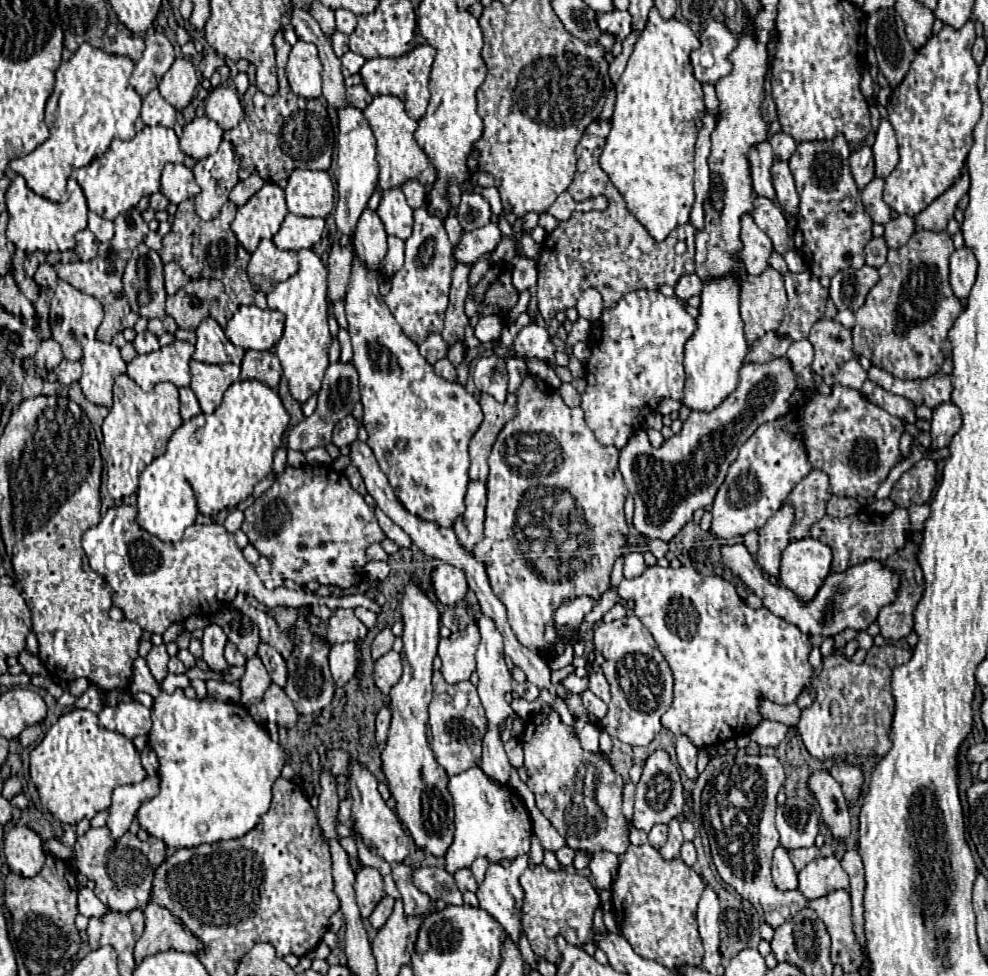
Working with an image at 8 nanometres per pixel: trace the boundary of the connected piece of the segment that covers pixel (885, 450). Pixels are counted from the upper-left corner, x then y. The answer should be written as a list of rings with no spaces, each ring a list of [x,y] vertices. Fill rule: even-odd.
[[[836,383],[830,395],[812,393],[800,407],[800,421],[808,461],[814,469],[822,469],[830,477],[830,489],[836,497],[874,497],[890,469],[902,461],[898,443],[904,433],[904,423],[864,399],[856,389]]]

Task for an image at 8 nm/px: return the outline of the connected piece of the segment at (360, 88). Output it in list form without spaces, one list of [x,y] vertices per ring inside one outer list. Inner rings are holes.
[[[356,85],[356,87],[346,89],[346,101],[358,109],[366,109],[372,101],[372,95],[366,91],[364,85]]]

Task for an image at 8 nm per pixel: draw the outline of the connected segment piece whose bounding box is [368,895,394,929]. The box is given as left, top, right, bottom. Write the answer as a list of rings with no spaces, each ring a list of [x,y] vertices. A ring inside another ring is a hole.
[[[386,895],[386,897],[378,903],[378,907],[374,909],[374,913],[368,917],[368,919],[370,919],[370,925],[372,925],[374,929],[380,929],[380,927],[388,921],[388,917],[392,915],[392,907],[394,907],[394,899]]]

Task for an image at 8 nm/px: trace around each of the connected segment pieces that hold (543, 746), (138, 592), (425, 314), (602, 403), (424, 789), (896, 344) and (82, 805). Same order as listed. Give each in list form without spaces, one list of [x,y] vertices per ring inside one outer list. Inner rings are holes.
[[[556,711],[536,713],[528,717],[522,747],[524,767],[528,771],[526,785],[536,795],[536,805],[552,827],[566,839],[574,851],[624,853],[630,845],[630,821],[622,815],[622,777],[614,771],[602,753],[582,749],[580,739],[572,733],[574,725],[562,723]]]
[[[122,505],[112,507],[102,516],[96,527],[90,527],[82,537],[82,547],[88,555],[90,567],[106,579],[112,587],[112,603],[120,607],[126,619],[138,623],[148,633],[164,633],[172,623],[182,623],[190,615],[214,615],[218,609],[226,607],[236,593],[248,593],[256,597],[266,607],[302,607],[302,605],[326,605],[331,609],[365,607],[379,614],[381,606],[365,595],[346,597],[323,597],[316,593],[290,591],[286,587],[276,587],[268,591],[252,565],[244,559],[242,549],[236,545],[234,535],[226,531],[224,525],[190,525],[184,531],[182,541],[162,543],[154,535],[142,531],[137,523],[137,507]],[[114,551],[128,561],[128,569],[110,573],[104,565],[104,557]]]
[[[426,207],[414,209],[414,231],[406,241],[406,261],[404,267],[390,277],[390,293],[384,297],[390,307],[394,319],[402,327],[402,331],[418,343],[422,335],[430,331],[442,331],[444,313],[448,307],[448,291],[450,291],[450,275],[454,269],[452,243],[448,241],[442,219],[434,217]]]
[[[650,289],[626,293],[614,307],[602,309],[602,315],[594,323],[594,331],[588,341],[590,357],[584,363],[586,391],[582,393],[582,405],[580,405],[584,411],[586,425],[592,429],[600,445],[604,447],[614,445],[616,449],[624,449],[630,435],[644,425],[646,415],[654,413],[662,399],[682,401],[684,345],[696,333],[696,327],[698,327],[696,319],[688,315],[682,299],[664,297],[660,291]]]
[[[412,579],[404,587],[402,597],[402,619],[404,619],[404,649],[402,663],[404,673],[400,681],[390,691],[390,711],[392,723],[386,747],[382,751],[384,775],[388,779],[388,787],[392,797],[396,799],[396,813],[404,827],[410,831],[414,843],[434,857],[444,857],[448,847],[452,845],[454,835],[454,811],[452,797],[446,789],[448,775],[438,765],[428,737],[428,703],[432,699],[432,661],[436,657],[436,647],[440,641],[440,613],[434,601],[420,589],[420,585]]]
[[[918,229],[906,245],[888,251],[888,261],[878,269],[880,281],[870,289],[864,307],[856,311],[856,327],[852,329],[852,337],[854,353],[858,357],[868,357],[872,365],[882,367],[898,379],[926,379],[942,367],[944,359],[950,355],[948,331],[954,319],[964,311],[962,301],[954,295],[948,281],[948,259],[952,251],[952,237],[946,231],[932,233],[930,229]]]
[[[74,709],[64,713],[44,735],[40,745],[30,753],[30,777],[38,787],[42,803],[62,823],[78,823],[80,819],[92,819],[98,811],[104,811],[112,803],[112,791],[120,785],[140,783],[146,777],[146,769],[140,763],[140,753],[130,739],[118,731],[98,727],[98,717],[86,709]]]

